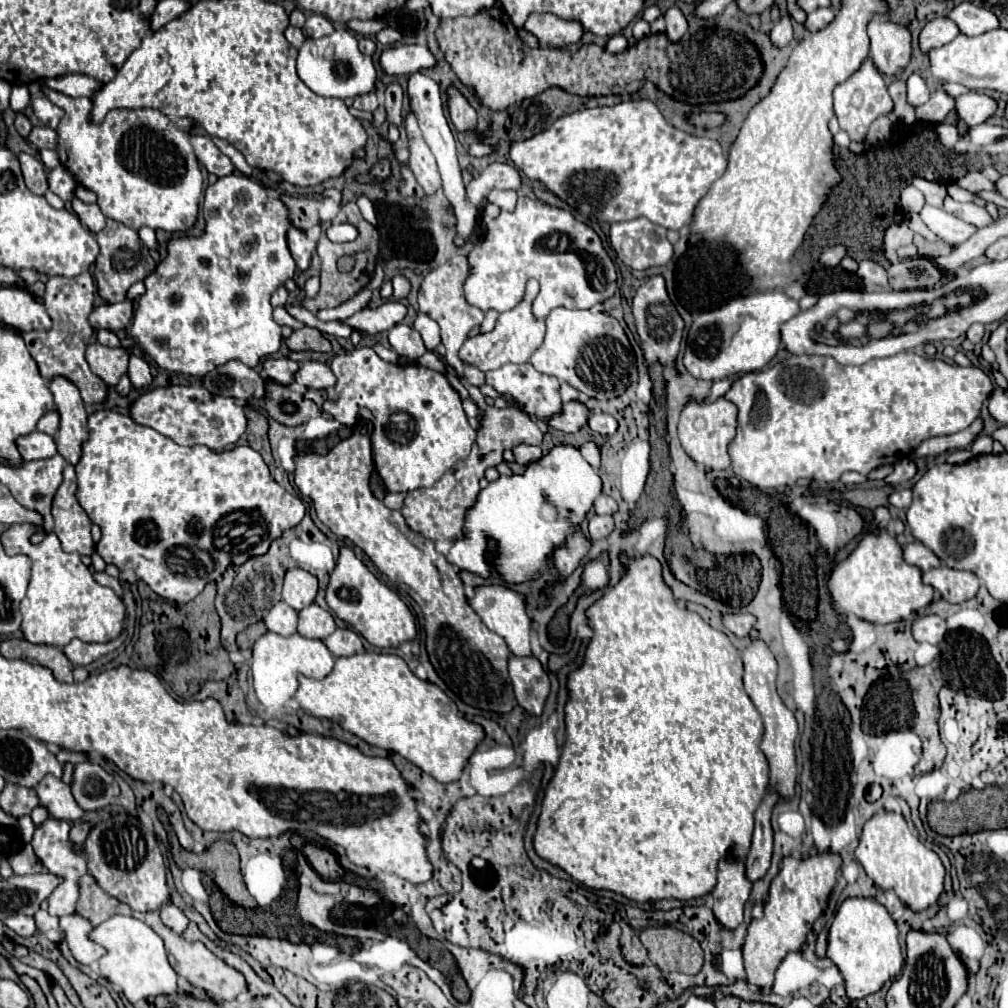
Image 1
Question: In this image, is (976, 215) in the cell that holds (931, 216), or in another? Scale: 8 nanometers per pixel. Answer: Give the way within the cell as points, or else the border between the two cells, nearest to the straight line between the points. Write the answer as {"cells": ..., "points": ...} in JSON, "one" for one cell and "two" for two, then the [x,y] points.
{"cells":"two","points":[[943,207],[948,214],[953,214],[956,218],[972,224],[977,229]]}

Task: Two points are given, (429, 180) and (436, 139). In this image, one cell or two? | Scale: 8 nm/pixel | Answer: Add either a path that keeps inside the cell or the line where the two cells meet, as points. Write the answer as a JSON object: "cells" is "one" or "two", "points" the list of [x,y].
{"cells":"two","points":[[411,113],[414,113],[414,116],[417,118],[422,136],[434,155],[439,170],[439,177],[442,179],[441,190]]}

